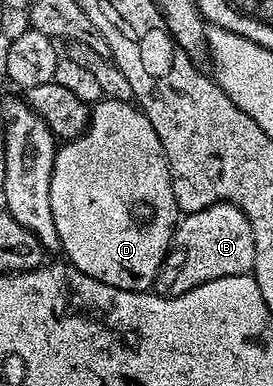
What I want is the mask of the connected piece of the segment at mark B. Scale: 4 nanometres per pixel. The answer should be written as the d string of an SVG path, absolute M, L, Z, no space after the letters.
M217 202L194 214L185 214L178 221L173 238L169 241L169 249L165 252L165 259L157 269L151 290L161 298L178 298L211 280L249 274L254 264L255 236L251 236L251 224L247 220L247 216L243 216L241 209L231 205L230 202Z

